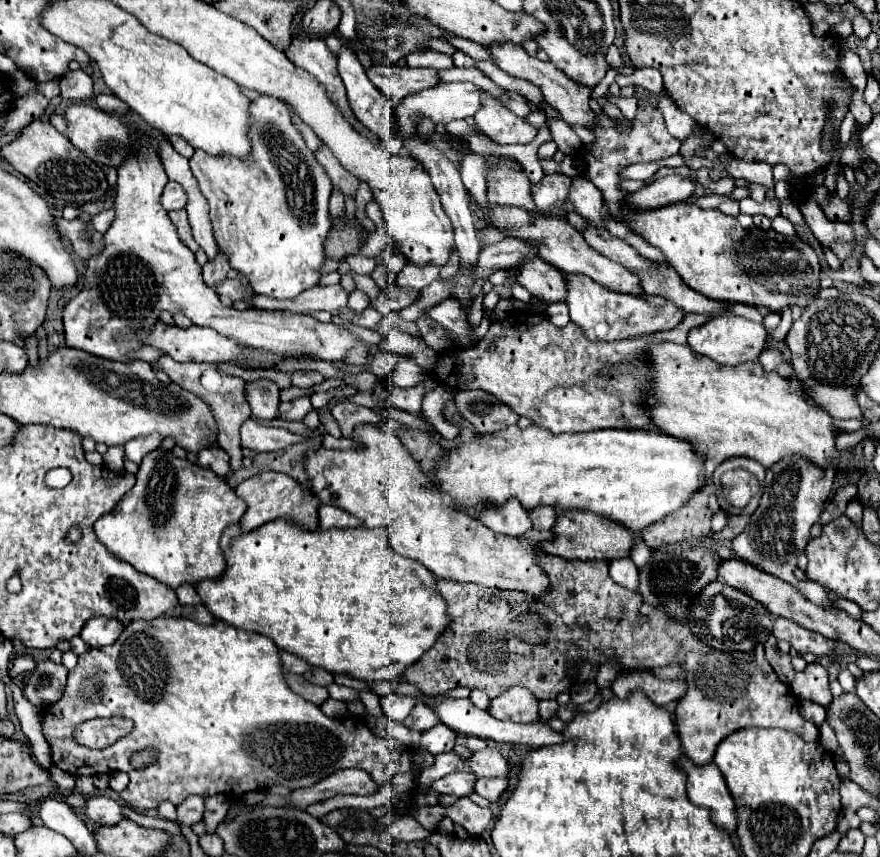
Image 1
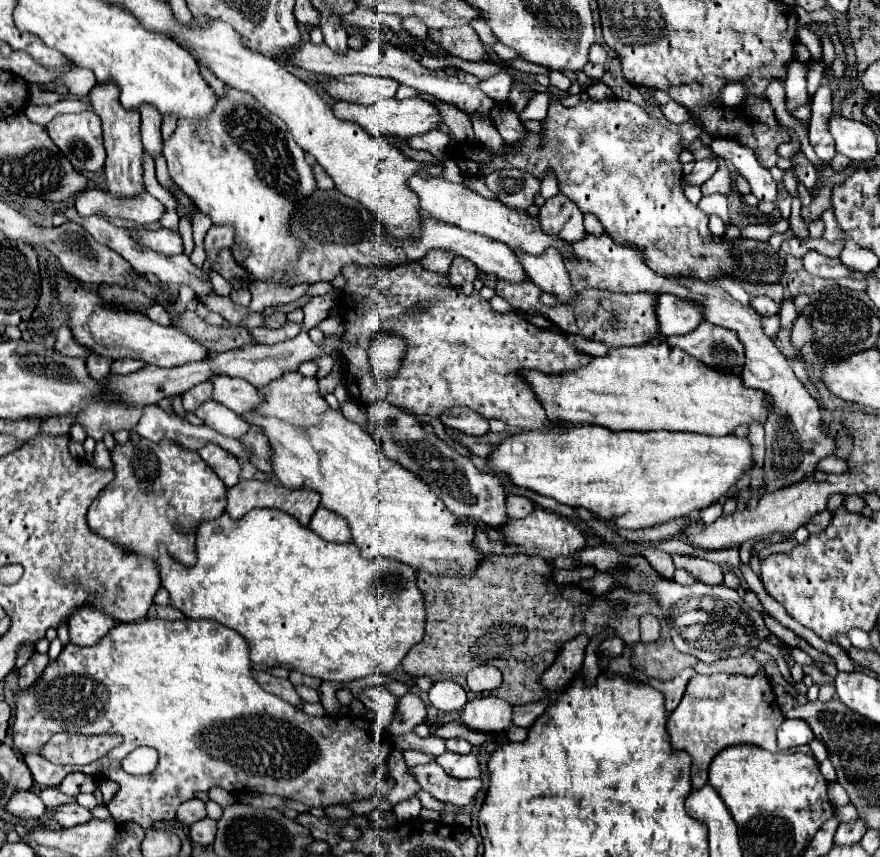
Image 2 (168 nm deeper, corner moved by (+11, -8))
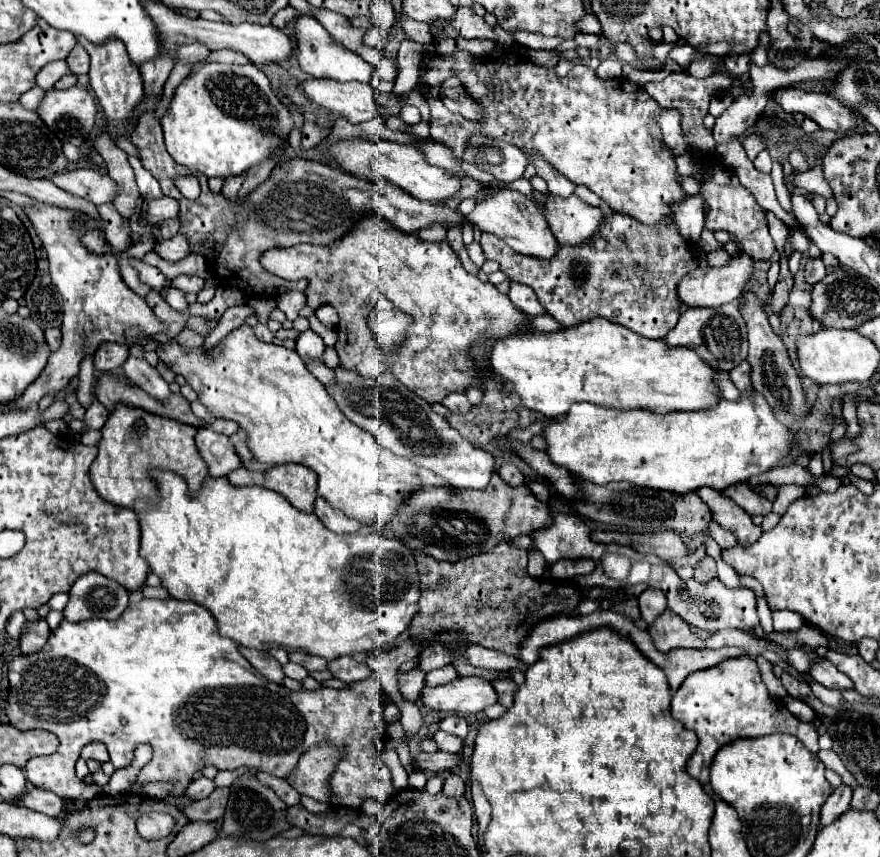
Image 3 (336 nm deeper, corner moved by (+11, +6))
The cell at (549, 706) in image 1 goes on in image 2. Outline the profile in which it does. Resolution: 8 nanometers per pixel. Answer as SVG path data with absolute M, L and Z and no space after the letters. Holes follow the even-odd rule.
M545 702L539 704L523 704L523 706L515 706L515 716L513 716L513 724L515 726L523 726L529 728L543 712L547 710Z

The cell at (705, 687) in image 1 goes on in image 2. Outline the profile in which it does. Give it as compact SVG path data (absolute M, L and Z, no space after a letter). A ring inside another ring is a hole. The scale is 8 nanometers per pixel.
M763 670L755 676L697 676L685 690L681 704L667 718L671 746L691 756L693 788L707 784L707 768L713 756L733 744L755 744L769 752L777 752L775 734L785 720L775 700L773 688Z

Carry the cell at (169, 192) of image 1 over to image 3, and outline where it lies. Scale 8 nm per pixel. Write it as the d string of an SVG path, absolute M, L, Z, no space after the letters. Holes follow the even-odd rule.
M93 168L67 170L51 176L51 182L73 196L91 200L95 206L111 202L117 194L117 184L109 176L103 176Z

